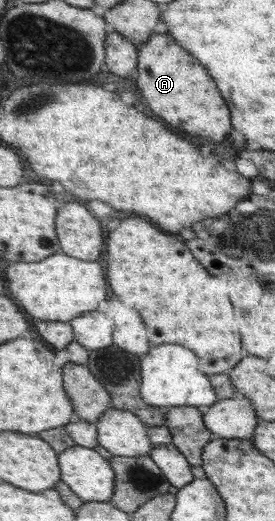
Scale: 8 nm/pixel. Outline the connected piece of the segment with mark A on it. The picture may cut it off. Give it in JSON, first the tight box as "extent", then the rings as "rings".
{"extent":[137,32,231,142],"rings":[[[153,32],[139,48],[137,90],[153,114],[163,118],[171,128],[197,136],[203,142],[223,142],[231,130],[229,108],[207,70],[165,33]]]}

